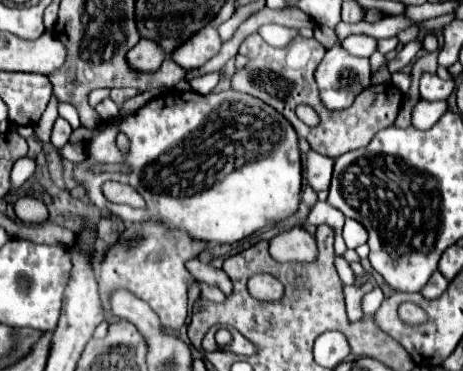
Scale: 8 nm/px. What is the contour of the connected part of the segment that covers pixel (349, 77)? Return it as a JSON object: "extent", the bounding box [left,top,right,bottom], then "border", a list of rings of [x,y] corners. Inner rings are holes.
{"extent":[315,45,371,111],"border":[[[341,45],[327,51],[315,71],[319,99],[329,111],[351,107],[353,99],[371,85],[369,59],[351,57]]]}

